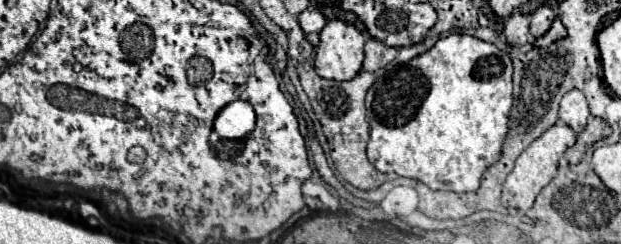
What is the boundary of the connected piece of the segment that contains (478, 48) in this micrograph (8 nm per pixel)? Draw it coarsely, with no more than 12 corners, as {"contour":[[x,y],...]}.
{"contour":[[453,33],[367,91],[369,161],[467,193],[499,161],[513,61]]}

